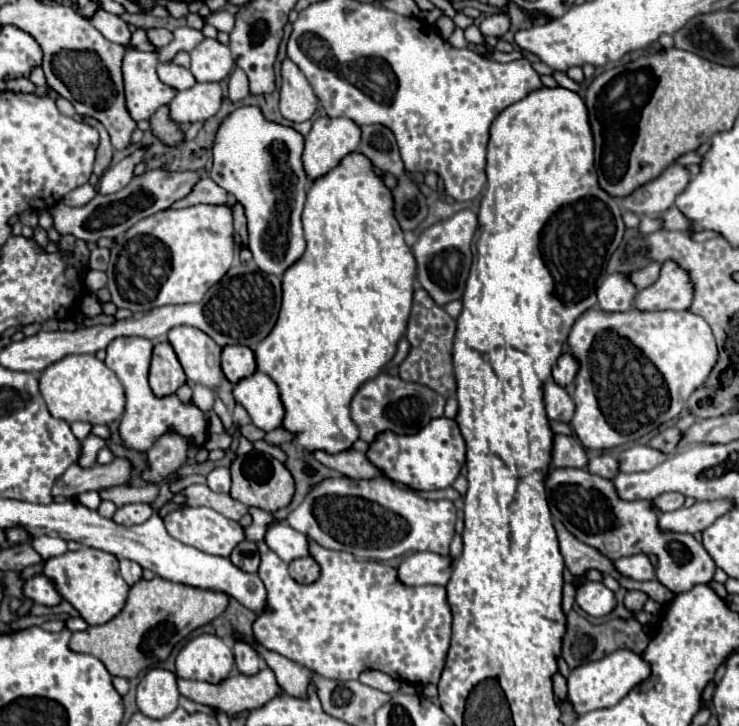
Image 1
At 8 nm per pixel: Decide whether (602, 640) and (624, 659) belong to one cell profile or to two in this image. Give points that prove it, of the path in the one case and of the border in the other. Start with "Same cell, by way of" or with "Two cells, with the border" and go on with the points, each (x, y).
Two cells, with the border (571, 671), (574, 668), (579, 668), (582, 664), (601, 660), (604, 656), (608, 656), (608, 654), (619, 649), (629, 648), (638, 654), (643, 654)

